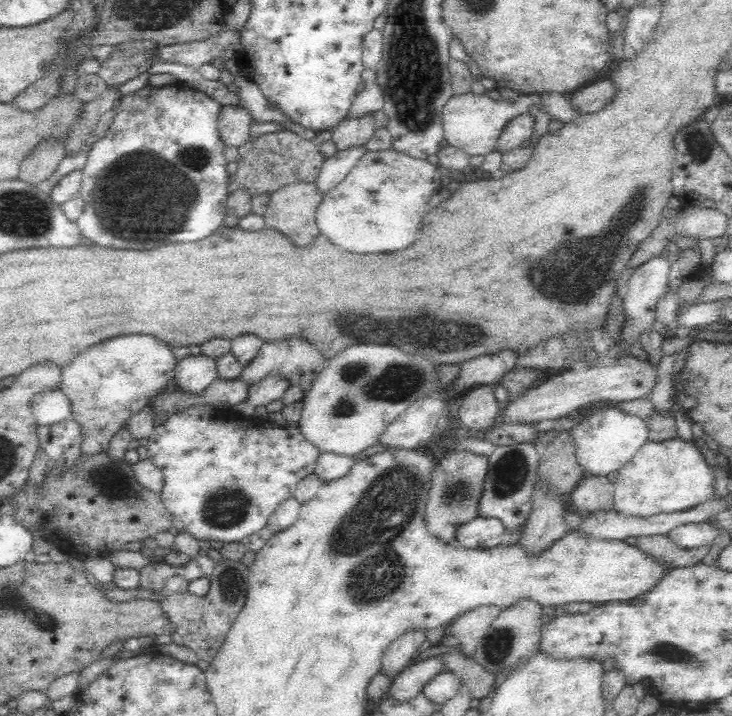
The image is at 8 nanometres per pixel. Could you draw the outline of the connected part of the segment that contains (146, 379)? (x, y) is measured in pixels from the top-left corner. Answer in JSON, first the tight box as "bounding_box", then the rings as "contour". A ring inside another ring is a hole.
{"bounding_box":[60,334,176,456],"contour":[[[130,334],[92,345],[62,367],[60,389],[69,398],[70,418],[78,425],[81,456],[106,453],[110,438],[126,426],[128,419],[167,390],[168,382],[175,377],[176,363],[171,348],[163,342],[144,334]]]}

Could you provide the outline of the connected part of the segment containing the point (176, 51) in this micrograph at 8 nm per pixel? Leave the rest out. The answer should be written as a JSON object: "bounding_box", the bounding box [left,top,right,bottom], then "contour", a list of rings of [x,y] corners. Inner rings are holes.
{"bounding_box":[158,27,241,69],"contour":[[[222,27],[210,38],[189,44],[170,44],[161,46],[158,60],[164,63],[179,63],[198,69],[212,63],[215,59],[226,62],[237,58],[241,47],[241,30]]]}

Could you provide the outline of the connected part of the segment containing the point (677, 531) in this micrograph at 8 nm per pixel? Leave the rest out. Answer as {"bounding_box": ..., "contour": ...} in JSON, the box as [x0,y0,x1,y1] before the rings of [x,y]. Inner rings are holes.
{"bounding_box":[667,522,716,549],"contour":[[[688,522],[670,529],[667,534],[670,541],[682,549],[710,546],[716,538],[716,530],[708,522]]]}

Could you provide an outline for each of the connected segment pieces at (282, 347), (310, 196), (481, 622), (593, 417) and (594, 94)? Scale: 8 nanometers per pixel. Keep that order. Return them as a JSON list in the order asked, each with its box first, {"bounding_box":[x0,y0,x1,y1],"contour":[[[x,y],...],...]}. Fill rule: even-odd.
[{"bounding_box":[240,338,326,392],"contour":[[[292,338],[286,342],[263,342],[258,356],[248,366],[242,368],[240,377],[244,377],[252,384],[267,374],[284,373],[290,377],[290,384],[302,385],[304,392],[306,392],[326,362],[326,358],[323,358],[319,350],[301,338]]]},{"bounding_box":[263,182,324,248],"contour":[[[300,182],[286,185],[268,195],[268,206],[266,207],[266,212],[263,214],[265,220],[264,229],[274,228],[274,230],[278,230],[282,236],[286,236],[298,248],[310,244],[319,235],[318,226],[316,226],[314,218],[315,210],[324,193],[317,189],[315,183]]]},{"bounding_box":[447,604,501,657],"contour":[[[481,604],[457,616],[447,627],[447,632],[460,640],[464,657],[472,657],[478,642],[492,626],[501,612],[500,605]]]},{"bounding_box":[567,408,648,476],"contour":[[[598,408],[588,412],[584,418],[568,428],[567,433],[573,442],[576,462],[584,471],[594,476],[618,472],[646,444],[648,429],[644,420],[634,414],[628,414],[620,408]]]},{"bounding_box":[566,77,614,115],"contour":[[[600,77],[567,94],[566,98],[570,106],[574,108],[574,112],[583,115],[602,110],[614,94],[614,86],[611,82],[605,77]]]}]

